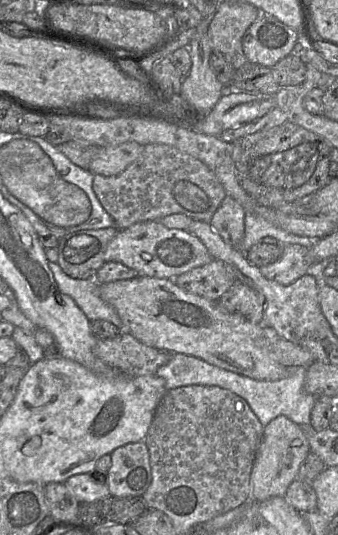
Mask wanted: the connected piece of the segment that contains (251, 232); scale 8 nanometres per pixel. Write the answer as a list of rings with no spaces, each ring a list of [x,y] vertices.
[[[245,212],[244,225],[244,237],[239,246],[239,250],[243,253],[261,242],[264,237],[272,237],[283,244],[299,244],[308,248],[312,247],[314,240],[319,240],[289,233],[252,212]]]

